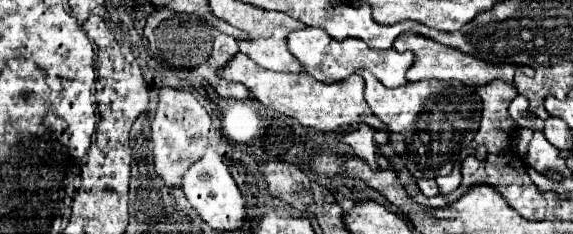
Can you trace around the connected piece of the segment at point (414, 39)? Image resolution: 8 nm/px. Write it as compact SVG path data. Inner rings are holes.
M403 33L395 39L393 45L397 51L413 51L415 53L415 63L413 67L407 71L407 79L409 81L421 81L421 79L439 79L439 81L447 81L447 79L457 79L469 87L481 87L487 83L487 65L471 55L465 55L453 47L441 45L433 39L427 39L423 35L417 33Z

